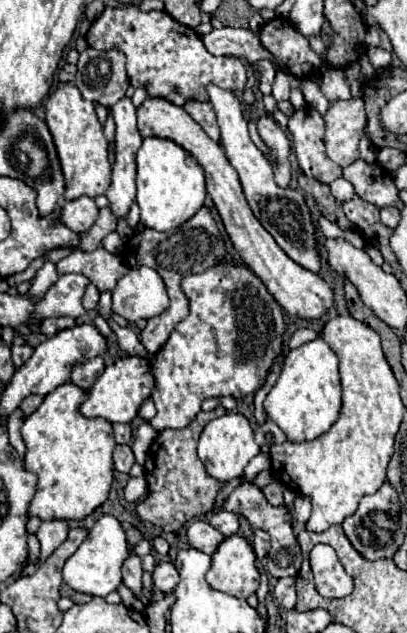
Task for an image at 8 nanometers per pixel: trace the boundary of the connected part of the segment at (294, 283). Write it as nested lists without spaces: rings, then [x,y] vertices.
[[[147,98],[141,108],[137,108],[137,122],[139,122],[139,132],[143,138],[157,136],[157,138],[167,138],[173,140],[175,144],[181,144],[205,170],[205,180],[207,180],[207,194],[213,198],[213,204],[225,224],[225,230],[239,252],[239,256],[245,260],[245,264],[265,282],[267,290],[275,296],[275,300],[281,304],[281,308],[289,316],[297,318],[307,318],[315,320],[327,314],[327,310],[333,306],[333,290],[331,286],[319,276],[303,266],[295,264],[273,240],[273,236],[259,224],[259,220],[253,216],[235,168],[229,164],[223,148],[213,142],[203,128],[179,106],[163,100],[163,98]]]

